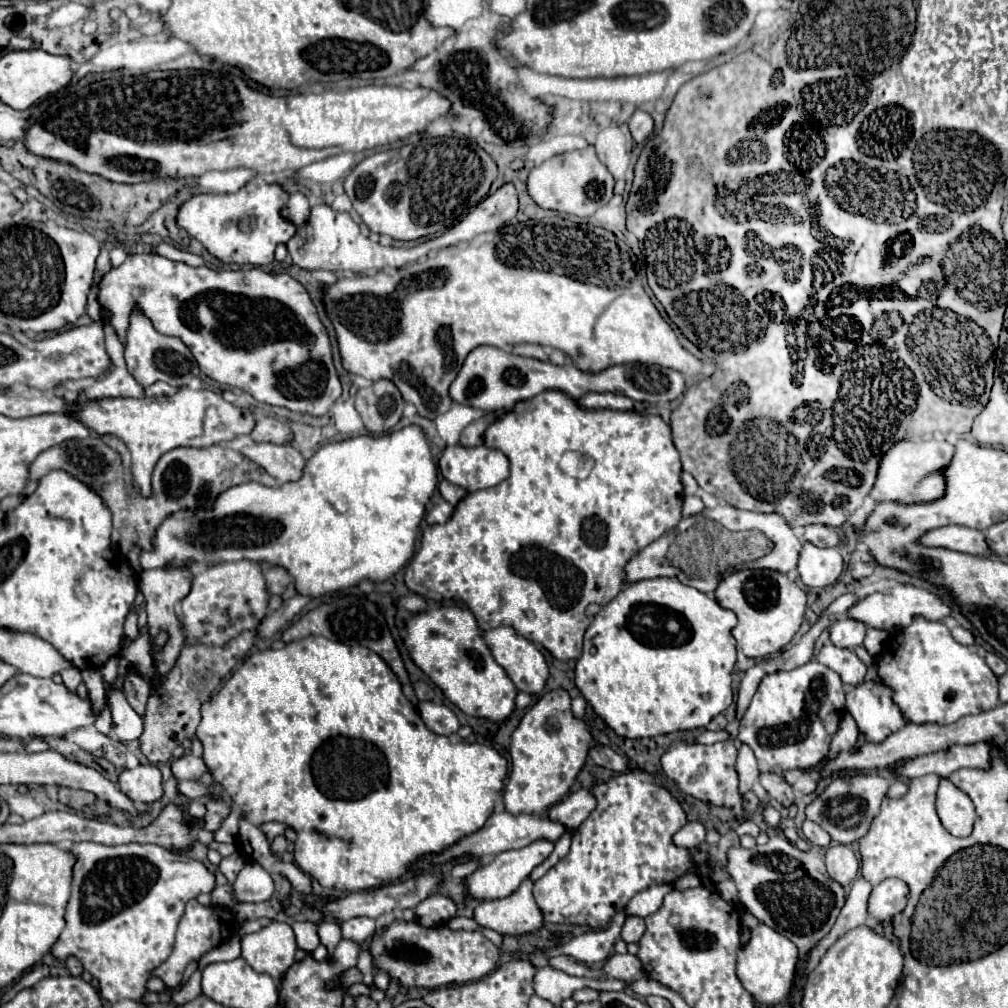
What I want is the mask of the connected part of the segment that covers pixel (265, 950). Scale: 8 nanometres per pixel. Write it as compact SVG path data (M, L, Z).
M271 922L255 934L247 934L241 940L241 956L247 964L273 976L275 980L295 962L297 942L293 928L285 922Z

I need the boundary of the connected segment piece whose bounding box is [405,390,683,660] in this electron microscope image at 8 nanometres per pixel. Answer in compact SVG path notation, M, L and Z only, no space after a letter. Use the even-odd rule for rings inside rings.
M547 390L547 392L541 392L539 396L533 396L531 400L523 400L519 404L515 404L513 410L509 410L501 418L493 420L487 426L485 434L483 434L483 442L487 446L495 448L495 450L501 450L509 458L511 476L505 482L501 482L497 488L489 488L485 492L477 490L477 492L467 494L455 506L453 516L445 524L433 524L433 526L427 526L423 530L421 550L413 556L413 560L409 562L409 566L405 570L405 584L409 586L411 592L421 594L425 598L431 598L435 602L463 600L469 606L469 610L475 614L475 618L479 622L479 628L483 632L487 632L491 628L497 628L497 626L511 626L521 636L527 636L527 640L537 642L543 648L547 648L557 660L579 658L581 648L583 648L583 634L591 624L591 620L585 614L585 608L591 602L605 604L611 598L615 598L619 594L619 590L623 588L623 576L625 576L623 566L627 564L627 560L633 554L637 554L639 550L643 550L647 544L651 544L653 540L657 540L659 536L663 536L665 532L675 528L681 520L681 504L683 504L683 486L681 486L681 480L679 480L681 460L679 460L679 452L673 444L671 428L669 428L669 424L663 422L661 416L641 414L641 412L635 412L635 410L629 410L629 412L583 410L567 394L563 394L559 390ZM567 450L579 451L574 451L571 455L563 455L563 452L567 452Z

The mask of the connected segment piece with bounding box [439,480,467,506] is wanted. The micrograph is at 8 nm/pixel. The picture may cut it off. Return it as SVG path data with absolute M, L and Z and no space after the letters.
M443 480L443 482L439 484L439 492L441 492L441 496L443 496L449 504L453 504L453 506L467 494L463 488L459 488L459 486L455 486L455 484L447 482L447 480Z

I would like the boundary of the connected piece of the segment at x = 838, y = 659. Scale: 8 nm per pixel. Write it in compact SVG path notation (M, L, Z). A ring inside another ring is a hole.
M827 644L821 648L821 652L817 654L817 660L835 670L843 684L851 684L851 686L857 686L863 682L865 678L865 672L867 672L867 666L857 658L857 654L853 650L843 650L843 648L837 648L833 644Z

